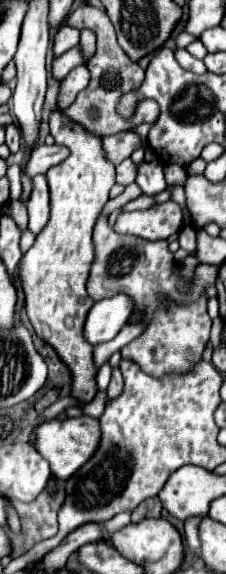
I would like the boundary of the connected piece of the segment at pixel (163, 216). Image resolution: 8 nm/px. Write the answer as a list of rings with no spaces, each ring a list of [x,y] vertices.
[[[174,200],[154,204],[148,210],[122,212],[116,218],[114,230],[118,234],[134,234],[146,240],[166,240],[182,226],[182,212]]]

